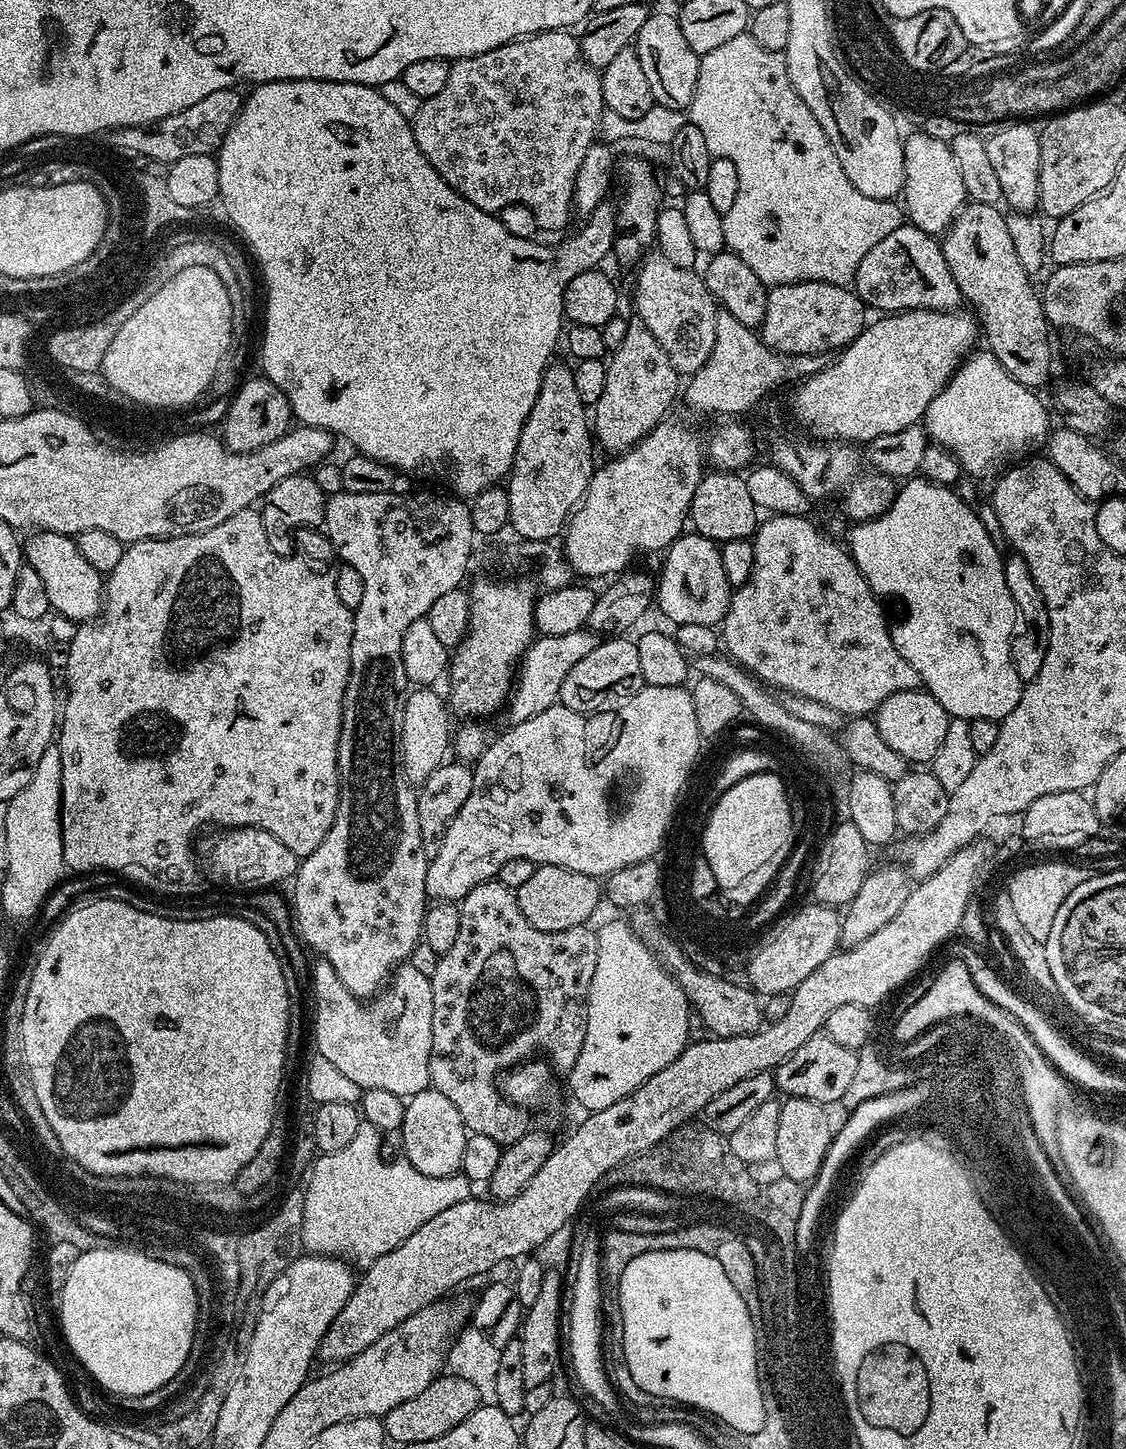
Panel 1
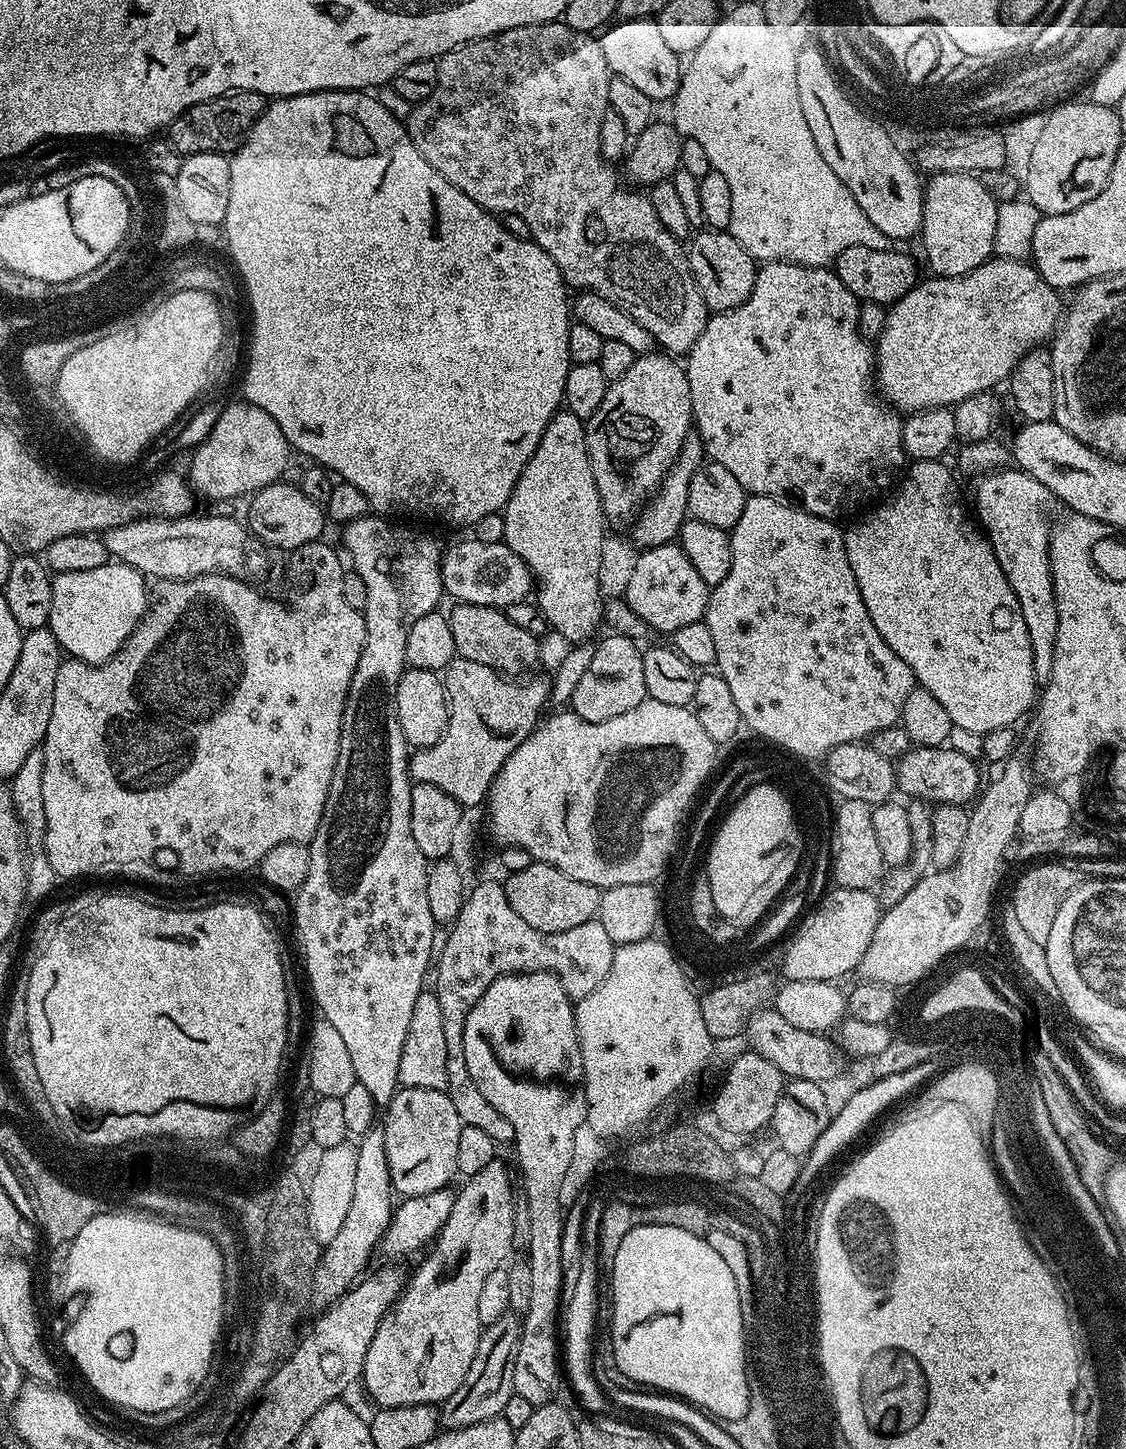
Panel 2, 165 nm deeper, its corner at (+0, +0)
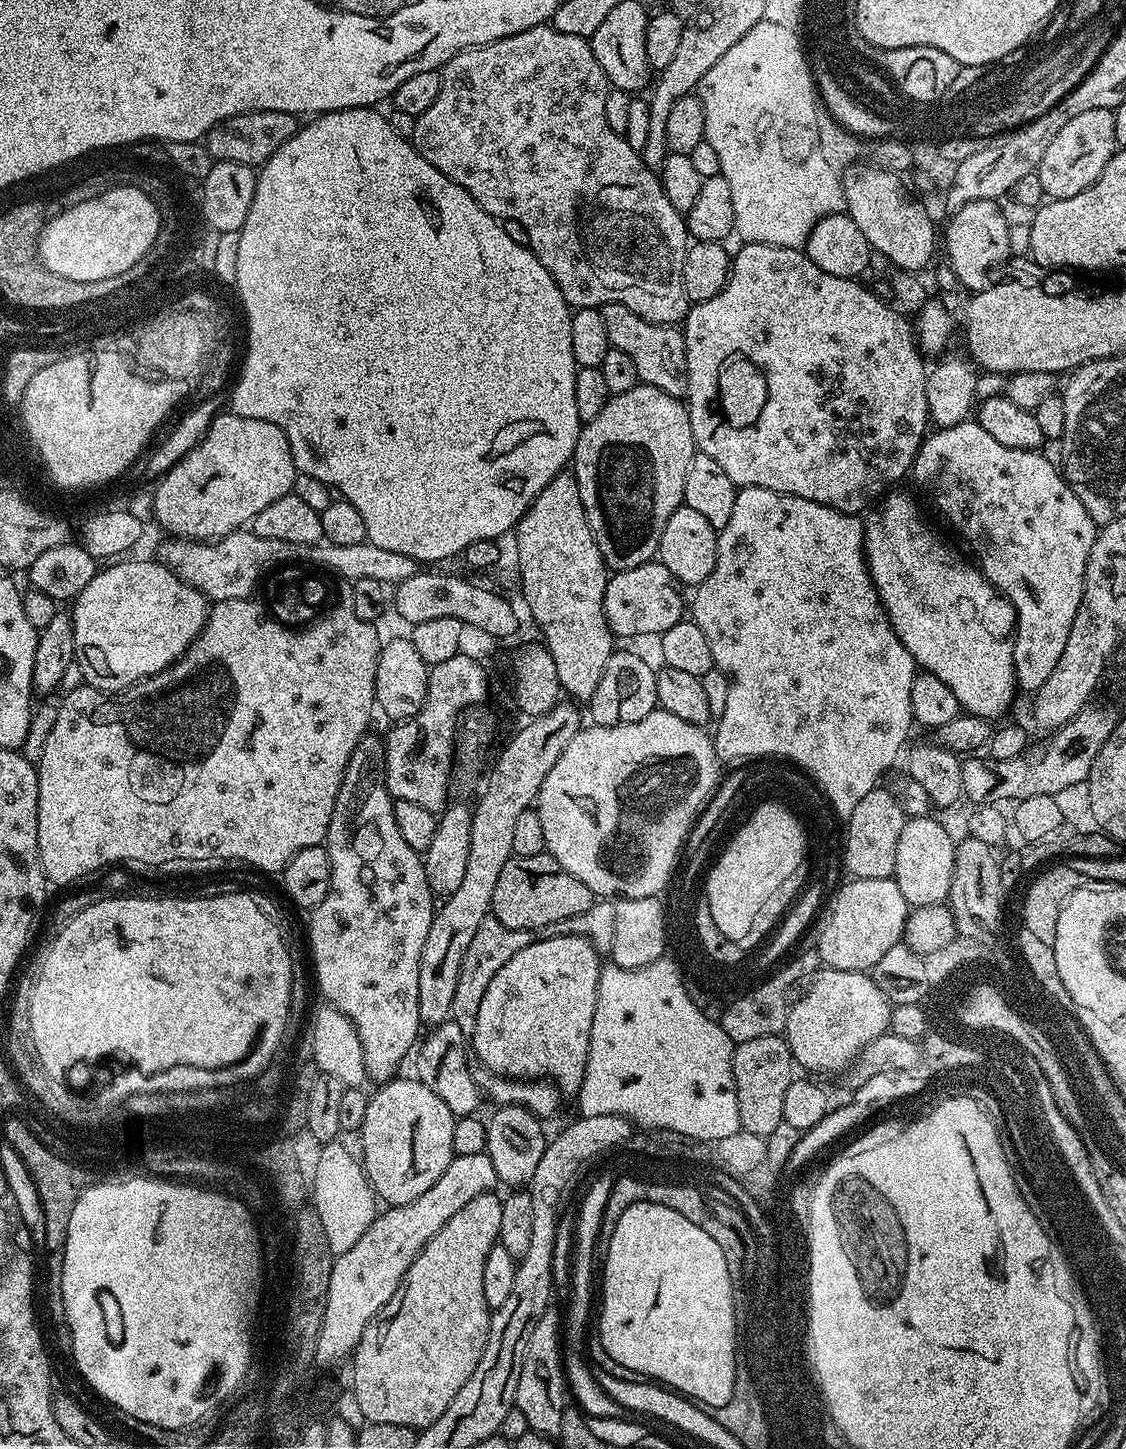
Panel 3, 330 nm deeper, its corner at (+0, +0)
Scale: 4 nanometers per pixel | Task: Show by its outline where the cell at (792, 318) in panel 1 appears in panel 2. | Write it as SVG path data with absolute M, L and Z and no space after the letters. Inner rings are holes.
M769 260L757 267L754 290L750 290L750 298L746 298L746 302L742 302L742 306L709 315L708 325L702 330L698 342L694 342L694 346L686 354L692 423L695 433L704 443L707 459L713 464L726 466L726 470L730 470L730 474L734 474L734 478L738 478L738 482L742 482L745 492L754 496L783 498L785 501L795 502L810 514L821 516L827 520L839 521L840 516L849 515L848 517L851 517L853 514L859 513L865 506L871 505L877 499L875 496L883 488L890 487L889 489L891 489L894 481L901 475L906 464L904 443L902 442L904 426L901 413L891 406L880 408L879 399L876 399L877 401L840 400L843 398L844 392L854 391L863 382L864 375L867 372L869 375L874 368L873 345L867 344L860 337L860 308L862 308L861 301L857 300L854 294L850 294L850 290L846 290L846 286L842 286L835 271L829 270L827 267L808 268L804 264Z

